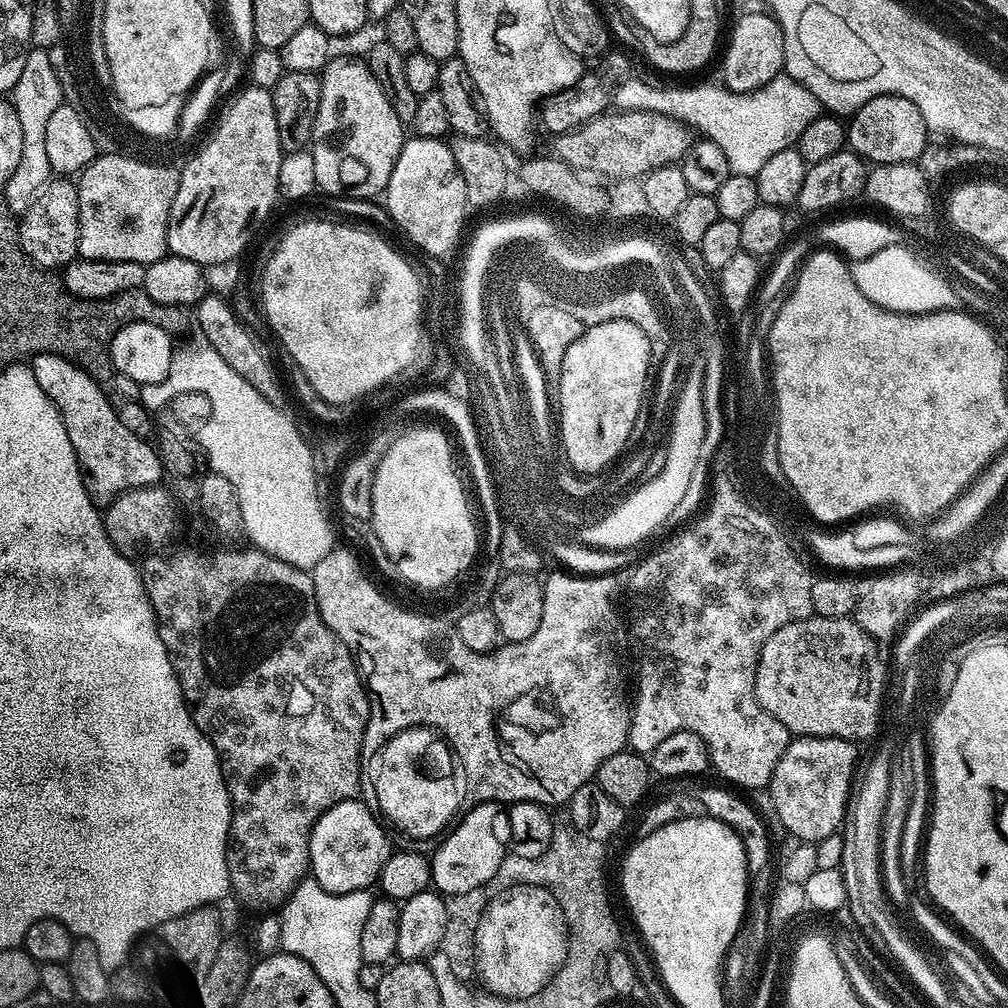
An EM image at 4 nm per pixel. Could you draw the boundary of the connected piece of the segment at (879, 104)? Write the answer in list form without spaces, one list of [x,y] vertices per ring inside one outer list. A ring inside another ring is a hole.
[[[875,96],[852,113],[846,124],[846,144],[861,160],[877,164],[910,164],[925,155],[930,133],[918,106],[901,96]]]

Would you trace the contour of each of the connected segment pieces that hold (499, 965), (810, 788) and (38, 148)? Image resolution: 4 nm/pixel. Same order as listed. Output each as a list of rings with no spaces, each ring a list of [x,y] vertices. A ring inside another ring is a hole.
[[[519,884],[508,888],[498,894],[498,898],[489,902],[478,922],[474,961],[474,968],[480,971],[480,976],[484,979],[485,989],[509,994],[527,994],[534,990],[539,982],[547,979],[551,968],[555,967],[564,952],[564,927],[558,922],[556,912],[559,906],[557,893],[550,888],[533,884]]]
[[[801,736],[789,743],[788,749],[782,754],[774,770],[766,792],[767,795],[772,795],[772,808],[776,811],[781,826],[790,835],[796,836],[792,838],[800,842],[815,842],[841,831],[850,808],[850,793],[854,781],[852,771],[856,768],[856,748],[857,745],[853,741],[833,736]]]
[[[33,48],[29,52],[26,66],[22,66],[22,78],[18,78],[10,99],[18,110],[18,122],[22,122],[22,158],[10,177],[10,182],[2,189],[2,196],[14,214],[22,214],[53,175],[50,158],[46,154],[46,125],[50,114],[54,114],[54,110],[65,103],[58,74],[54,74],[54,66],[50,66],[50,58],[45,49]]]

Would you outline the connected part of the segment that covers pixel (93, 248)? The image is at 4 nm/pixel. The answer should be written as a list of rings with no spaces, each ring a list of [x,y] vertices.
[[[100,154],[79,173],[76,193],[80,211],[79,255],[83,259],[121,260],[147,266],[169,255],[168,219],[174,206],[174,194],[178,194],[180,174],[175,167],[159,168],[160,166],[156,162],[136,160],[133,156]]]

